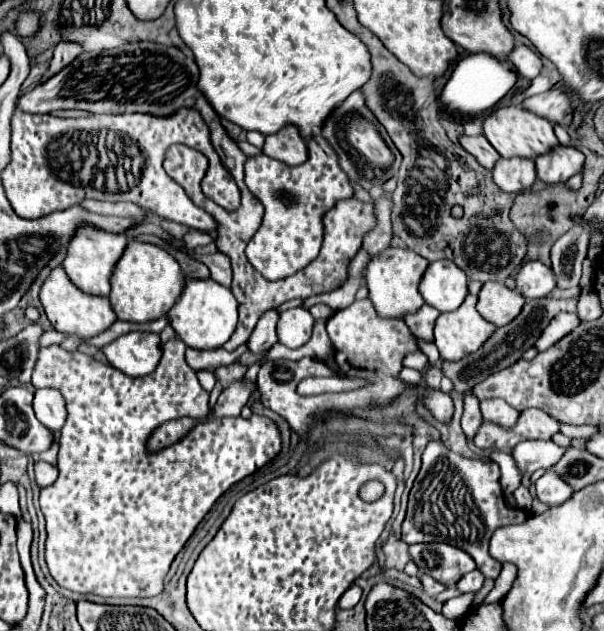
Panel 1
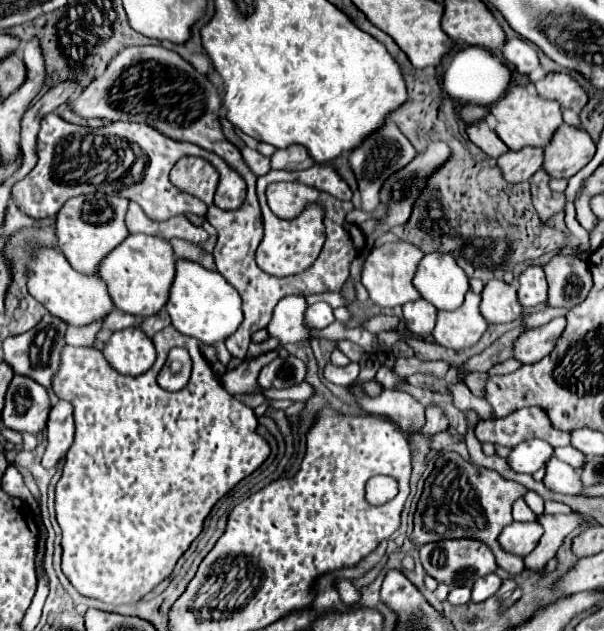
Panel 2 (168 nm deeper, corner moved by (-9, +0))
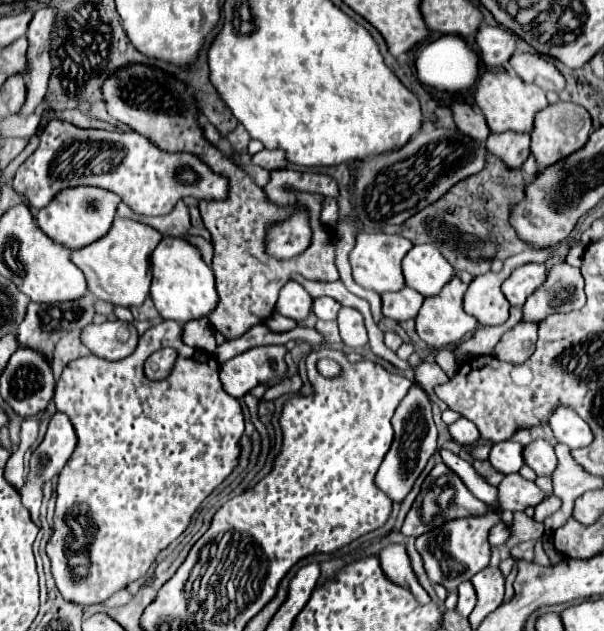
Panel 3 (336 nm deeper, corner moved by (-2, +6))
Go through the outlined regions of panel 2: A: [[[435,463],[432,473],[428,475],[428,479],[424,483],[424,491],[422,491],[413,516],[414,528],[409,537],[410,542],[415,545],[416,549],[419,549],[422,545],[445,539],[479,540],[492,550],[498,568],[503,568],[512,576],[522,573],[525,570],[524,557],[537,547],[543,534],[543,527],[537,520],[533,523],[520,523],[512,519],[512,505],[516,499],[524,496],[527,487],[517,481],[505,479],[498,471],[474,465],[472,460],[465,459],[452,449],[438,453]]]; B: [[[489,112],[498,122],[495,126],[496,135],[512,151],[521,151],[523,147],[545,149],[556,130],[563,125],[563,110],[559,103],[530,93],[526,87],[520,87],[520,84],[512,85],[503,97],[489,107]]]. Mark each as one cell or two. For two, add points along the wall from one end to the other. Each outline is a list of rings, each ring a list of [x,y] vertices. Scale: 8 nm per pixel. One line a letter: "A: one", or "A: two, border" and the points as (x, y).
A: two, border (513, 522), (510, 522), (499, 533), (498, 544), (511, 554), (516, 554), (523, 558)
B: one

